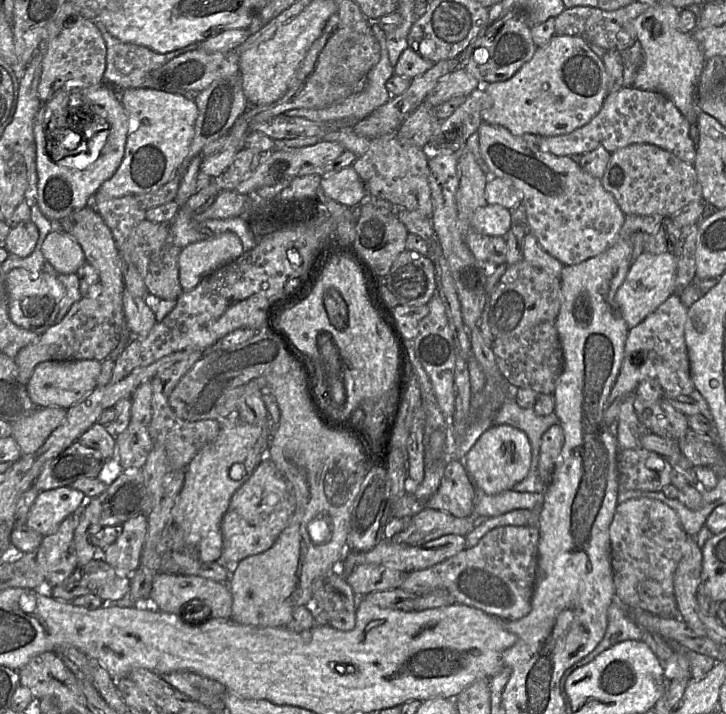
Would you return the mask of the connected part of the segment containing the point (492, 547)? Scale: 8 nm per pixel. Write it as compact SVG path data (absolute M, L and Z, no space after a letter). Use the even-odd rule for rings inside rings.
M534 525L499 526L473 547L429 568L407 573L399 588L418 595L438 588L448 590L455 603L469 605L505 620L518 620L531 609L537 578L539 529Z

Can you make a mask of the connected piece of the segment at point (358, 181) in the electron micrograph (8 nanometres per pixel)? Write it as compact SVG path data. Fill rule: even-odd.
M351 166L323 176L320 187L326 196L349 207L358 205L367 195L362 179Z

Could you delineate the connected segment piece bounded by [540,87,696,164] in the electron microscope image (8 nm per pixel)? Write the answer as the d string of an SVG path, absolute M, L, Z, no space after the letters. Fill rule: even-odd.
M622 87L607 95L601 110L586 125L568 134L540 138L540 148L557 156L581 156L598 147L610 153L631 144L652 144L667 150L682 161L693 164L696 143L691 137L691 124L674 103L660 92Z

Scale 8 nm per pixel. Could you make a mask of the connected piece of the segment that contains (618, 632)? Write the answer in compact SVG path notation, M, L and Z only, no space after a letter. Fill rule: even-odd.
M614 599L607 611L607 628L604 634L603 639L599 642L599 644L595 647L595 649L590 652L587 656L582 658L581 660L574 663L571 667L569 667L566 671L569 671L571 668L579 668L592 661L595 657L597 657L601 652L610 648L611 646L620 643L626 640L642 640L642 635L644 635L645 630L639 627L631 618L629 618L627 613L626 606L619 601L618 599Z

